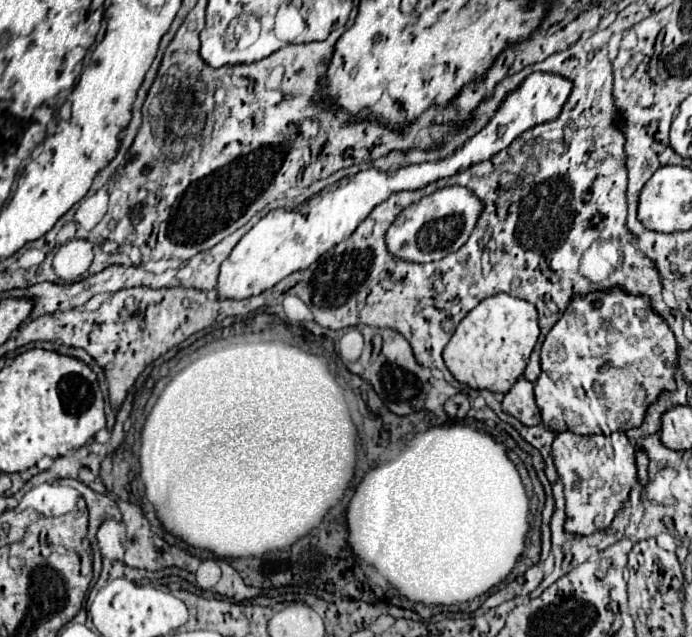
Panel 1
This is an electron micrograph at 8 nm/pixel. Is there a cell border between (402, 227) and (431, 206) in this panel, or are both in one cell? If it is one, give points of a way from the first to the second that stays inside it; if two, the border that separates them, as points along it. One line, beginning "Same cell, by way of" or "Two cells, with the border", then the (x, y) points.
Same cell, by way of (408, 226), (420, 216)

